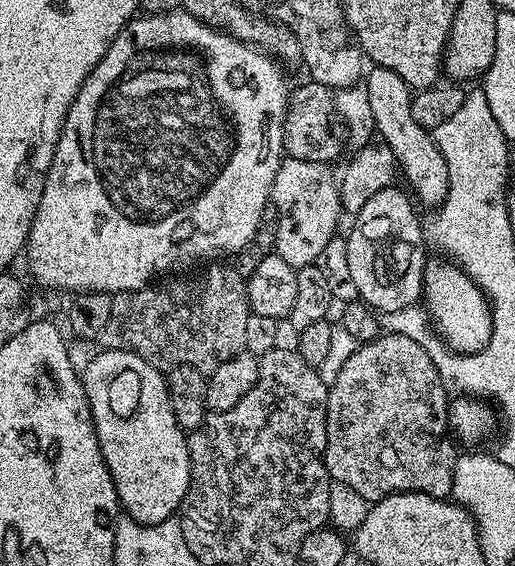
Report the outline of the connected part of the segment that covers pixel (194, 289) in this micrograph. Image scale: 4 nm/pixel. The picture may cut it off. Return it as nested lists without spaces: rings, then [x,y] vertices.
[[[220,264],[209,265],[204,268],[209,270],[204,270],[201,274],[176,276],[159,284],[143,286],[141,290],[127,290],[112,295],[110,320],[106,320],[106,328],[102,328],[98,339],[99,345],[106,350],[134,352],[142,356],[146,364],[161,372],[170,371],[175,366],[189,366],[198,368],[206,376],[213,374],[219,366],[226,364],[226,360],[244,350],[246,320],[250,313],[246,279],[236,271],[235,265],[216,265]]]

